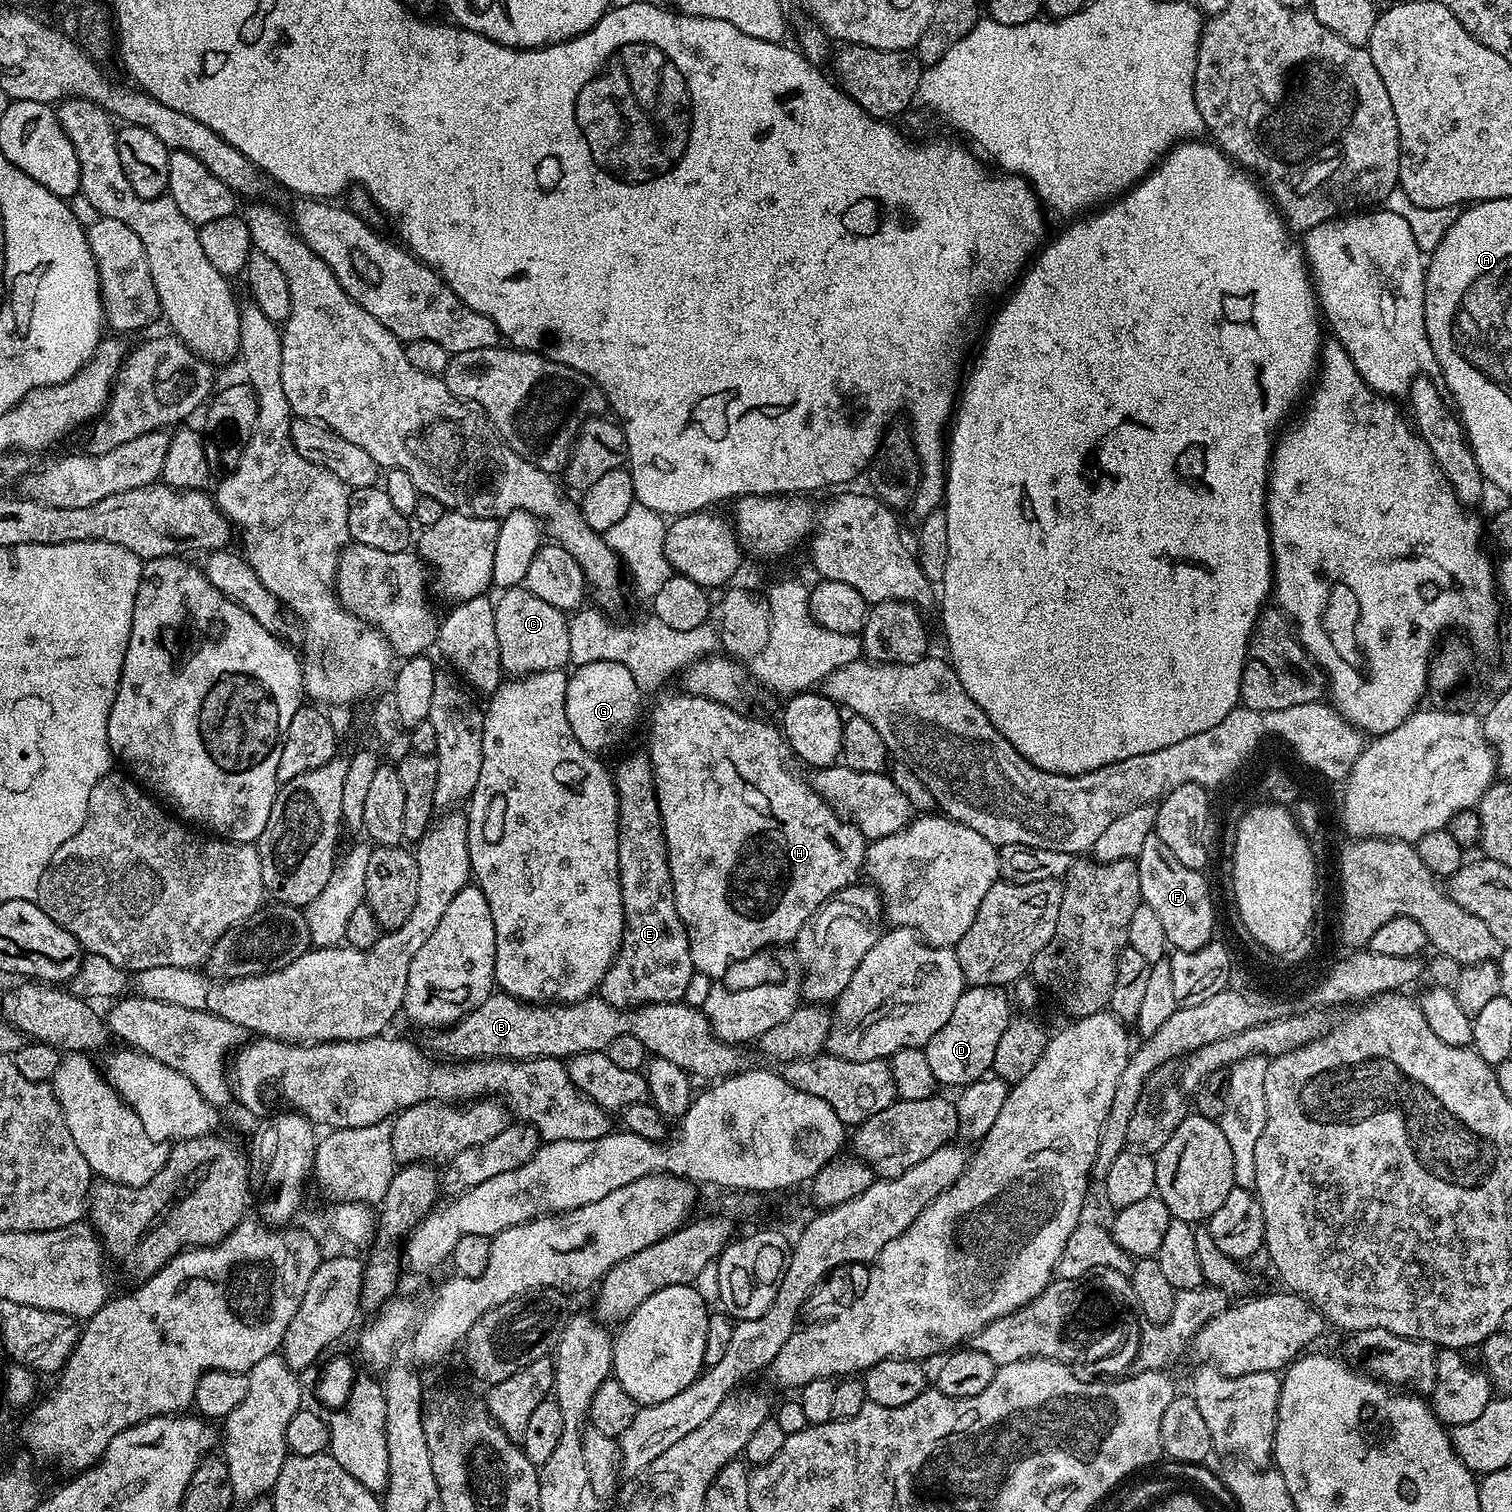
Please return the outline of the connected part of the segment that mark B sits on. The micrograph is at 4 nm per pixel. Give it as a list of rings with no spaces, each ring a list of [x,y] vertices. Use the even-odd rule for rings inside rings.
[[[497,991],[495,994],[488,996],[486,1002],[482,1002],[472,1012],[467,1012],[461,1020],[456,1021],[455,1024],[437,1031],[436,1036],[432,1040],[432,1044],[441,1052],[440,1056],[447,1058],[452,1062],[469,1061],[469,1060],[526,1060],[542,1058],[543,1056],[559,1057],[559,1058],[571,1058],[578,1054],[586,1054],[587,1052],[603,1052],[607,1049],[610,1042],[614,1042],[614,1038],[618,1038],[618,1034],[634,1034],[634,1038],[638,1038],[638,1042],[642,1042],[642,1046],[652,1056],[658,1058],[666,1058],[666,1062],[674,1062],[674,1066],[678,1066],[682,1070],[686,1070],[693,1077],[699,1078],[701,1076],[704,1082],[715,1082],[717,1080],[723,1080],[726,1076],[735,1076],[736,1073],[745,1071],[746,1063],[744,1064],[744,1052],[743,1047],[727,1044],[719,1040],[714,1034],[714,1030],[710,1026],[710,1022],[704,1017],[703,1011],[699,1008],[691,1008],[689,1004],[683,1002],[677,1002],[675,1004],[644,1004],[641,1008],[615,1008],[606,1003],[605,1000],[601,1000],[599,995],[593,994],[587,996],[585,1000],[579,1000],[573,1004],[558,1004],[555,1002],[545,1002],[543,1004],[533,1004],[531,1002],[525,1002],[523,1000],[516,1000],[513,996],[508,996],[502,991]]]

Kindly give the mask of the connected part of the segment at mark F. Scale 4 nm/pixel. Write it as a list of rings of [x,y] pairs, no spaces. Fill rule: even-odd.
[[[1154,834],[1148,836],[1142,842],[1142,850],[1135,857],[1136,869],[1138,870],[1138,882],[1140,883],[1140,899],[1143,903],[1150,905],[1154,914],[1162,921],[1162,930],[1166,930],[1166,938],[1169,945],[1175,950],[1198,950],[1206,946],[1212,939],[1212,927],[1216,924],[1216,912],[1212,909],[1212,892],[1208,889],[1208,880],[1203,871],[1182,866],[1170,850],[1166,850],[1166,842]]]

